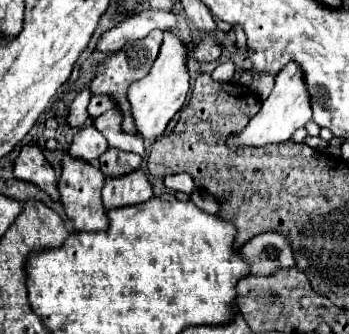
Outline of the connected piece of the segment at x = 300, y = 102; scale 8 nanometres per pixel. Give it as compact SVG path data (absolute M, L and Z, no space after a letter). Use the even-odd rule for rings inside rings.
M288 63L280 71L280 75L276 75L276 85L274 85L270 97L262 101L260 111L250 119L250 123L240 133L230 135L226 139L226 145L230 151L238 153L238 151L248 149L248 147L260 149L260 147L266 147L272 143L282 143L282 141L288 141L292 137L292 133L296 129L304 127L310 119L312 119L312 109L310 109L308 91L306 91L306 85L302 79L302 71L296 63Z

